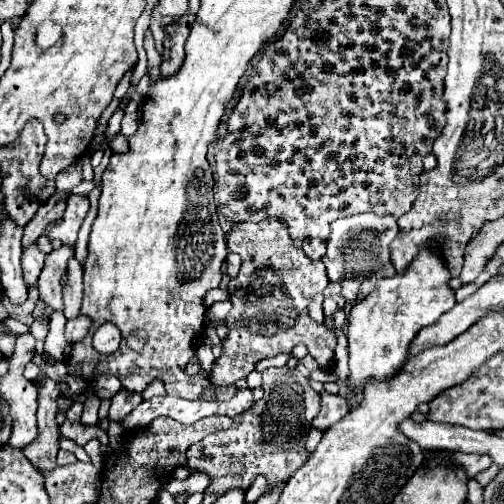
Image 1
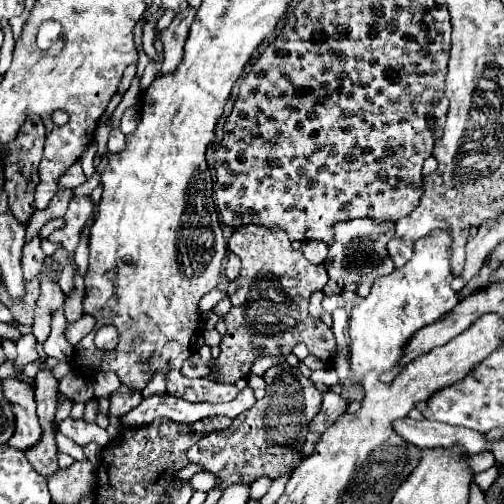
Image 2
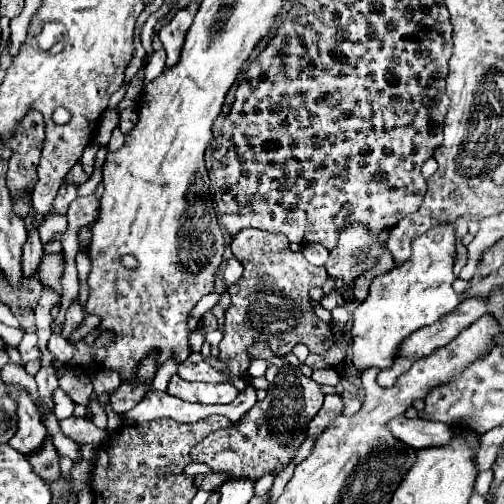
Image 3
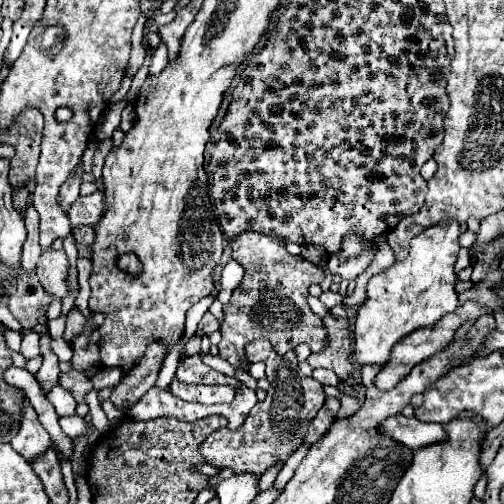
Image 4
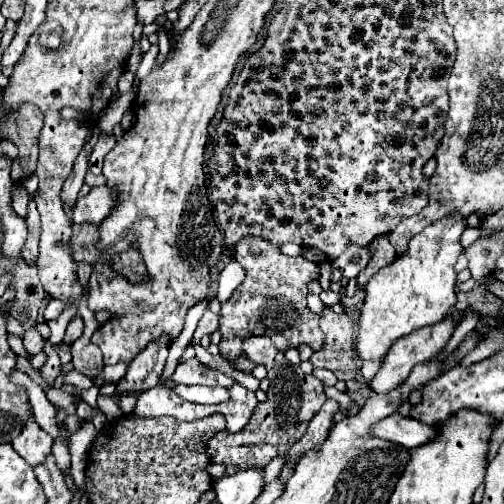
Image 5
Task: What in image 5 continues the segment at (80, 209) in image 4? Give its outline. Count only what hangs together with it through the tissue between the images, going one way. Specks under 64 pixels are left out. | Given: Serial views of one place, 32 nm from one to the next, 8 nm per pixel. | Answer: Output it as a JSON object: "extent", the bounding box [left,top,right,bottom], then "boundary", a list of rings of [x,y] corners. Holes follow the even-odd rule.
{"extent":[72,186,118,224],"boundary":[[[110,186],[92,188],[88,196],[80,198],[74,204],[74,210],[72,210],[74,212],[74,222],[76,224],[80,224],[80,222],[100,224],[112,214],[112,208],[116,206],[116,202],[118,202],[116,188],[110,188]]]}

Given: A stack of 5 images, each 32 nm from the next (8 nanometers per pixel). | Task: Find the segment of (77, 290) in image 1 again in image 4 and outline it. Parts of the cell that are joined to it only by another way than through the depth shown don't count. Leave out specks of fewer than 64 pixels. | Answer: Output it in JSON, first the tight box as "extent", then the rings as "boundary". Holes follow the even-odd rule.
{"extent":[64,308,86,342],"boundary":[[[72,308],[70,314],[68,314],[68,322],[66,322],[66,330],[64,330],[64,340],[72,342],[76,336],[82,334],[84,326],[86,326],[84,316],[78,312],[78,308]]]}

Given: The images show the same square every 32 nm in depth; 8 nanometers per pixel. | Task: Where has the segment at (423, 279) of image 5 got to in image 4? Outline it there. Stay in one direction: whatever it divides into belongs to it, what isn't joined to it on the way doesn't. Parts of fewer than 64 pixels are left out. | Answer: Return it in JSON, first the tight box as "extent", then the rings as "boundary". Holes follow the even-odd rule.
{"extent":[354,220,460,366],"boundary":[[[456,220],[430,226],[410,240],[410,254],[404,260],[370,278],[366,288],[368,296],[358,310],[354,326],[354,358],[360,364],[384,366],[388,362],[392,346],[400,338],[418,328],[432,326],[442,316],[456,310],[458,294],[454,290],[454,264],[460,252],[458,236],[460,222]]]}

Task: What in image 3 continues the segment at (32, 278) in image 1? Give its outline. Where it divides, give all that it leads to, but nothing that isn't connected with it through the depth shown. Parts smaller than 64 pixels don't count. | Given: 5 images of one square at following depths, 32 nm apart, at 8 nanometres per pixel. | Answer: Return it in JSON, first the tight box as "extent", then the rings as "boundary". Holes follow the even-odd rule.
{"extent":[22,208,44,276],"boundary":[[[30,208],[24,222],[26,222],[26,230],[28,230],[28,240],[24,244],[24,254],[22,254],[22,272],[24,272],[24,276],[30,276],[30,274],[36,274],[40,258],[44,254],[40,238],[38,238],[38,228],[34,224],[36,222],[34,208]]]}

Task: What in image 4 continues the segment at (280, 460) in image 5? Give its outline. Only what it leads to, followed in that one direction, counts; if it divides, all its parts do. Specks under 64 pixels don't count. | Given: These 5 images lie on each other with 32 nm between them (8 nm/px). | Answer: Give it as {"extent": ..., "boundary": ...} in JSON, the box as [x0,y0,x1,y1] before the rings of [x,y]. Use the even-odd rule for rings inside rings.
{"extent":[260,464,282,492],"boundary":[[[274,464],[274,466],[270,466],[264,474],[262,474],[262,482],[260,482],[260,492],[262,490],[266,490],[266,488],[270,488],[272,484],[274,484],[274,480],[276,480],[276,476],[278,476],[278,472],[280,472],[280,468],[282,468],[282,464]]]}

